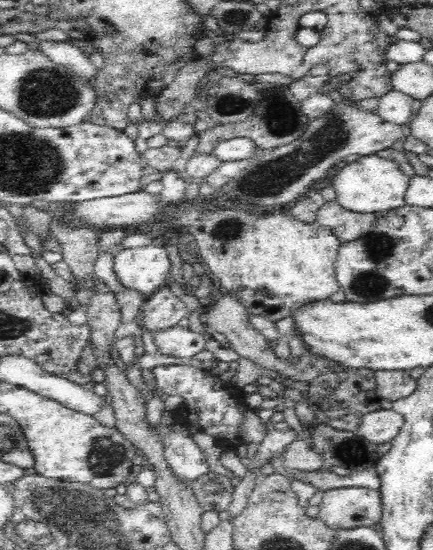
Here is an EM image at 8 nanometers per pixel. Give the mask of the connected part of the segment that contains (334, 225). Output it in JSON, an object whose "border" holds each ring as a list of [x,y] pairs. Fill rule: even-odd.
{"border":[[[337,200],[325,202],[319,208],[316,223],[338,237],[340,244],[357,241],[369,233],[374,215],[360,215],[347,211]]]}

